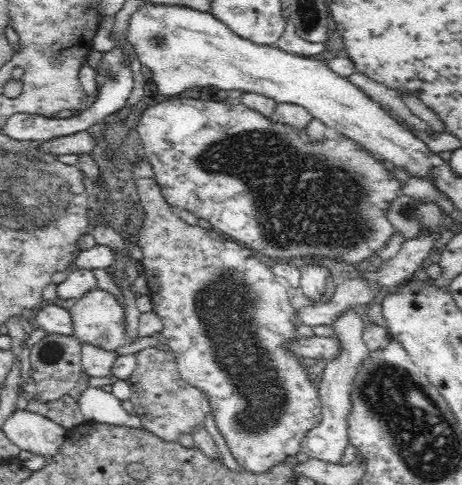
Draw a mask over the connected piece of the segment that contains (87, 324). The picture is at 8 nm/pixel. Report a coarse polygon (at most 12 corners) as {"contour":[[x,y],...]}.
{"contour":[[102,289],[70,306],[74,337],[110,352],[128,344],[122,298]]}

